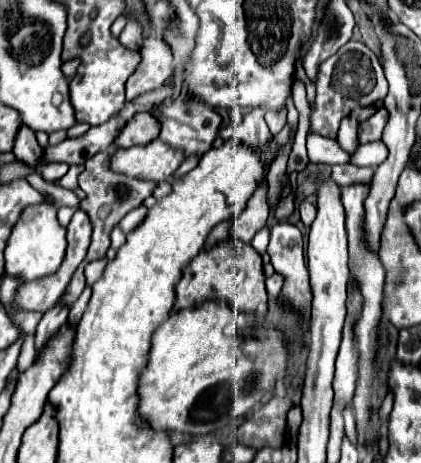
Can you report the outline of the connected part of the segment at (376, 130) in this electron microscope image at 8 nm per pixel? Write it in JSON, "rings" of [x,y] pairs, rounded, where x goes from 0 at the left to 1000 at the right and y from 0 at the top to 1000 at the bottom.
{"rings":[[[900,231],[900,240],[891,248],[881,248],[872,261],[857,266],[853,313],[881,309],[881,305],[900,305],[905,292],[910,292],[914,266],[919,266],[919,235],[914,231]]]}

